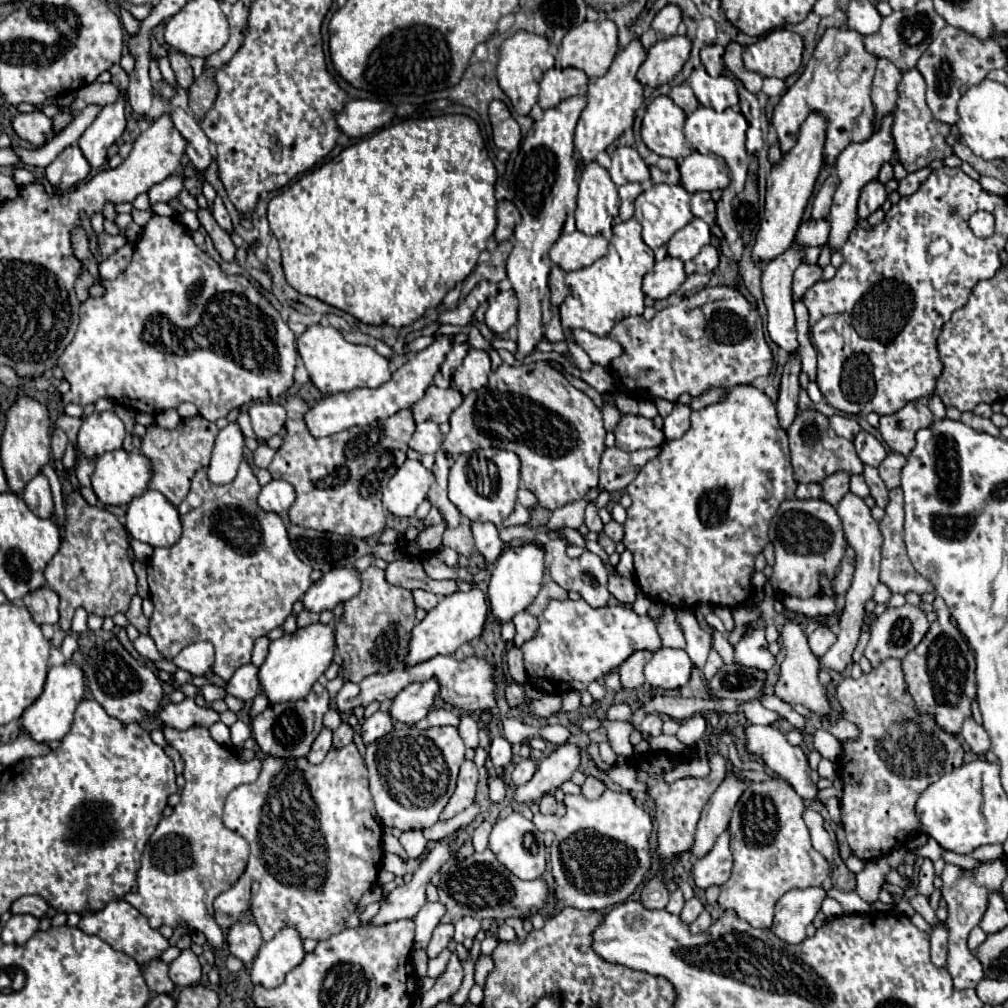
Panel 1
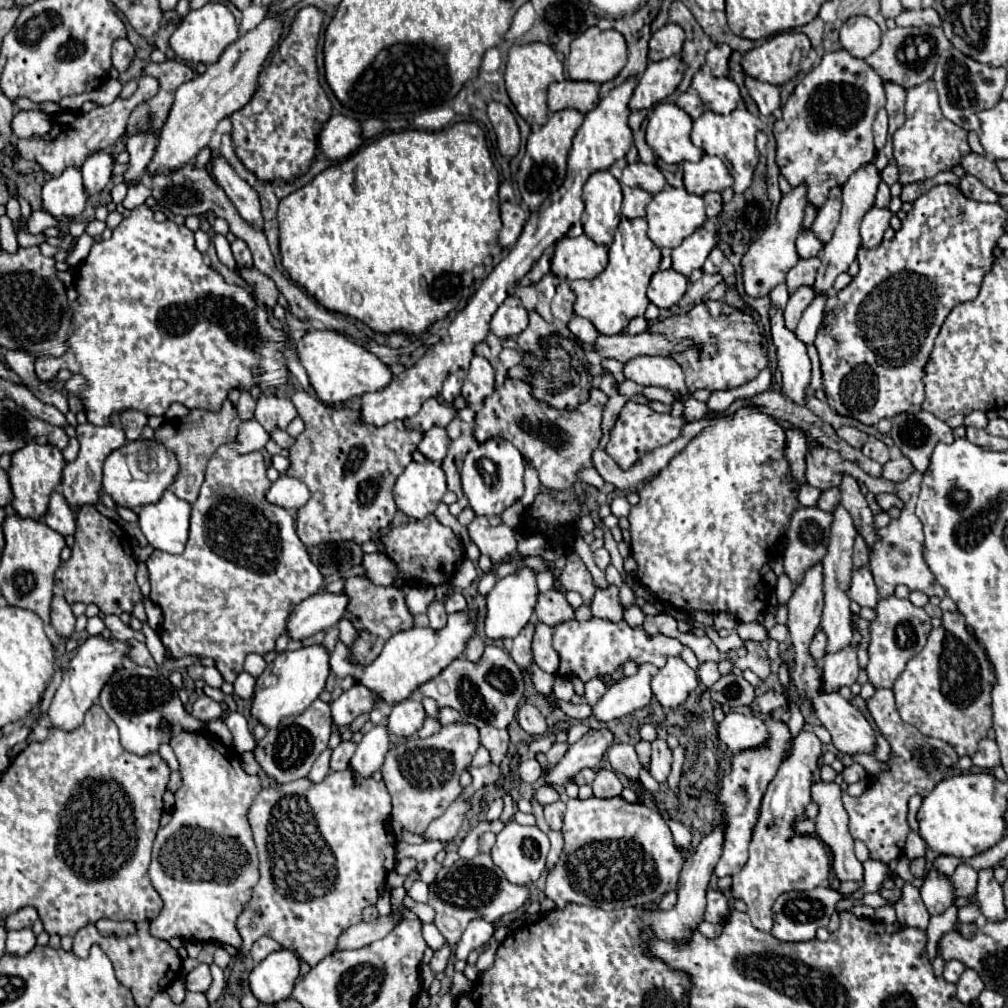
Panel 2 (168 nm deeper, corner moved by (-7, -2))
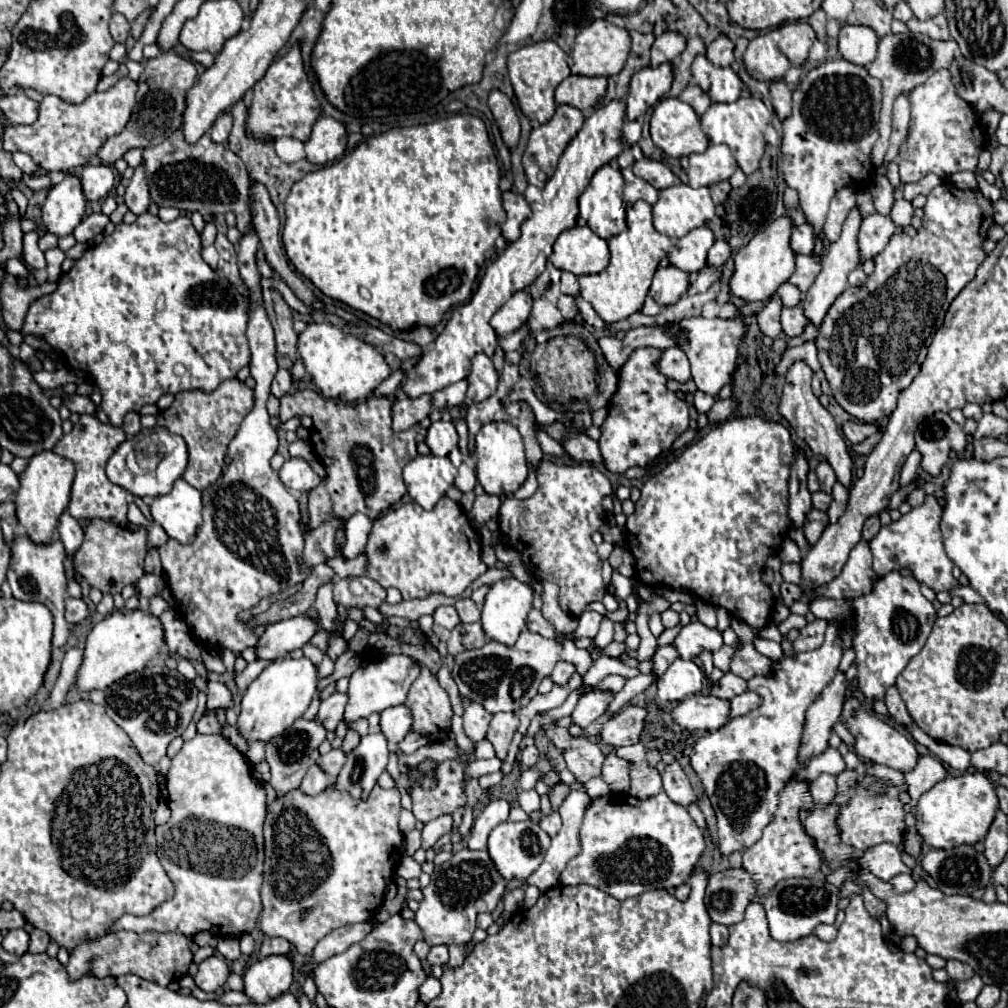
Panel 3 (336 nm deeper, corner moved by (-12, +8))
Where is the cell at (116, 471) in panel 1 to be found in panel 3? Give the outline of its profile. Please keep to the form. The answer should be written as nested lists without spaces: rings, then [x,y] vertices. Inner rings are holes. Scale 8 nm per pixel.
[[[152,427],[142,429],[138,435],[128,437],[124,443],[120,443],[120,447],[106,463],[106,475],[112,483],[124,487],[136,497],[156,497],[172,491],[172,483],[184,473],[186,463],[188,453],[184,439],[174,433],[168,433],[166,429]]]

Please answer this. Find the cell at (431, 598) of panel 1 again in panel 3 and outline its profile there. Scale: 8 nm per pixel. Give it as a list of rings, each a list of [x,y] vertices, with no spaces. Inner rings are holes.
[[[448,605],[438,607],[432,617],[434,617],[434,623],[436,623],[436,625],[446,627],[446,629],[454,629],[454,627],[460,623],[456,609],[454,609],[454,607],[448,607]]]

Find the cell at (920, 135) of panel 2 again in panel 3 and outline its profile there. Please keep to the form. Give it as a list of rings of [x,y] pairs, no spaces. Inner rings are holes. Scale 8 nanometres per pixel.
[[[948,69],[936,71],[926,83],[912,89],[908,93],[908,99],[912,105],[912,119],[910,119],[910,129],[908,129],[908,137],[906,137],[906,153],[898,159],[902,183],[920,181],[926,173],[936,173],[938,177],[948,181],[950,175],[954,175],[956,171],[966,171],[966,169],[976,171],[978,155],[984,149],[984,131],[982,131],[982,125],[978,123],[972,107],[968,107],[968,103],[964,103],[956,95],[950,75],[948,75]]]

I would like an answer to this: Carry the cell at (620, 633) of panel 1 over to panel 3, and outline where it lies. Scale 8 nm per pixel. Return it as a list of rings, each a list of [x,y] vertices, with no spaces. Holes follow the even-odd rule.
[[[700,621],[690,623],[680,629],[674,639],[674,647],[682,659],[692,659],[700,655],[704,649],[716,651],[722,647],[722,635],[718,629],[708,629]]]

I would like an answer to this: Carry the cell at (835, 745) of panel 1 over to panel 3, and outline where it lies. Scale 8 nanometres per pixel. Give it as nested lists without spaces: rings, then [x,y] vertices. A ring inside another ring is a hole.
[[[930,755],[920,757],[918,765],[914,769],[902,771],[904,773],[904,781],[908,783],[908,795],[910,795],[910,807],[912,813],[916,815],[916,803],[920,799],[922,793],[926,793],[928,789],[932,789],[936,785],[936,781],[944,779],[948,775],[948,771],[942,767],[940,761],[932,759]]]

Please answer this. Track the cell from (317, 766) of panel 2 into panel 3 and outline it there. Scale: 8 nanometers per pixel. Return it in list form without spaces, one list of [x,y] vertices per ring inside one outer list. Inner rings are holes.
[[[314,763],[314,765],[308,769],[308,773],[304,775],[300,789],[302,789],[304,793],[316,795],[316,793],[320,793],[324,787],[328,787],[328,783],[332,783],[332,777],[326,775],[324,769],[322,769],[318,763]]]

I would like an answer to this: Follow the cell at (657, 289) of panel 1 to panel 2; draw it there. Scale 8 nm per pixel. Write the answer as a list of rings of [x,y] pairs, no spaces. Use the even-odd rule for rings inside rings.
[[[673,269],[657,271],[651,277],[647,297],[659,309],[669,309],[669,307],[673,307],[681,301],[681,297],[685,295],[685,287],[687,287],[687,277],[685,275],[673,271]]]

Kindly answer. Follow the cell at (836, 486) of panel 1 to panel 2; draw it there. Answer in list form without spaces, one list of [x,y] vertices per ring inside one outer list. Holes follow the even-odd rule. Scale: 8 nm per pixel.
[[[833,487],[833,489],[827,489],[827,491],[821,493],[821,497],[819,497],[819,501],[817,501],[817,507],[819,507],[821,511],[831,513],[831,511],[839,505],[839,501],[841,501],[839,491]]]

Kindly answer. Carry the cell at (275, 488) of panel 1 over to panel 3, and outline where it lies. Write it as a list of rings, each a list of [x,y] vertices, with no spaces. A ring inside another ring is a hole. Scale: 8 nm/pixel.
[[[292,457],[280,469],[280,481],[288,489],[298,491],[298,493],[304,493],[304,491],[312,491],[322,479],[312,471],[312,467],[304,459]]]

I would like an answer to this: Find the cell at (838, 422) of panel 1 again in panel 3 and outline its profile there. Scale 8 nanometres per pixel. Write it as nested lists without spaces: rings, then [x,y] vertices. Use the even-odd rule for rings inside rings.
[[[848,421],[842,425],[842,431],[850,443],[862,443],[866,437],[876,433],[878,427],[872,423],[864,423],[864,421]]]

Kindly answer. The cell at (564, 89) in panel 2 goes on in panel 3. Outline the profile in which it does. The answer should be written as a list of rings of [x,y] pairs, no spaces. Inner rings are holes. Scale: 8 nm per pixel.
[[[570,75],[556,87],[556,103],[590,111],[606,93],[606,77]]]

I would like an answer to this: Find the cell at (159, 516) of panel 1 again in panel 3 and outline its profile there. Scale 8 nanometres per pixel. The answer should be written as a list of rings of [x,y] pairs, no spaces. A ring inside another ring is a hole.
[[[176,479],[174,489],[168,495],[154,497],[150,511],[152,519],[164,527],[168,537],[180,543],[190,543],[202,523],[200,491],[184,479]]]

